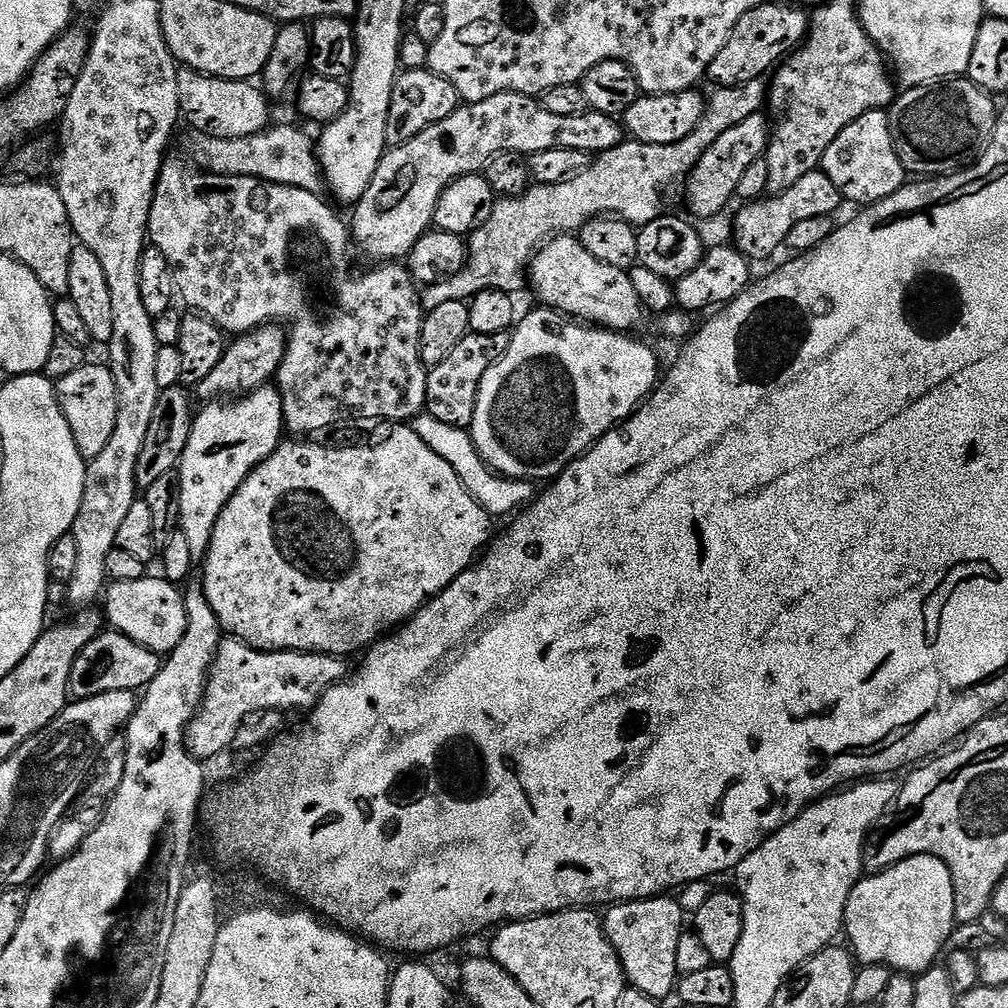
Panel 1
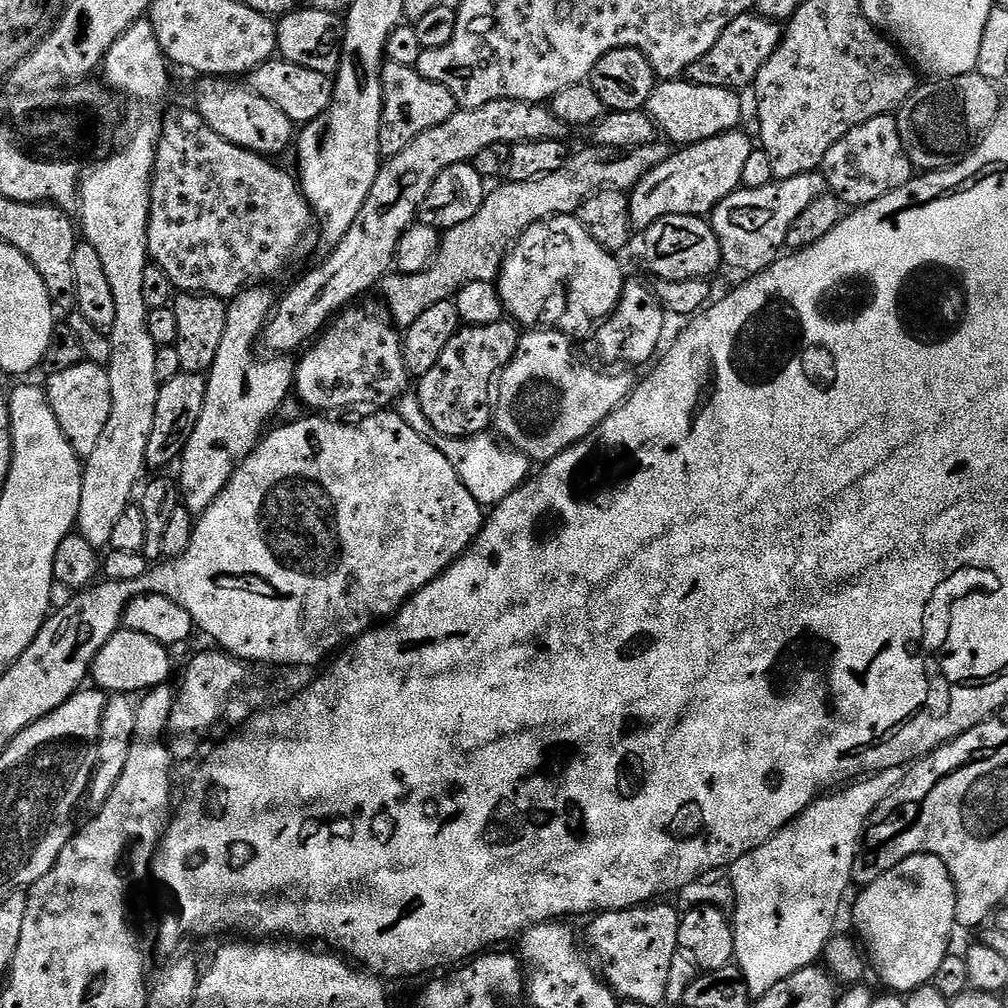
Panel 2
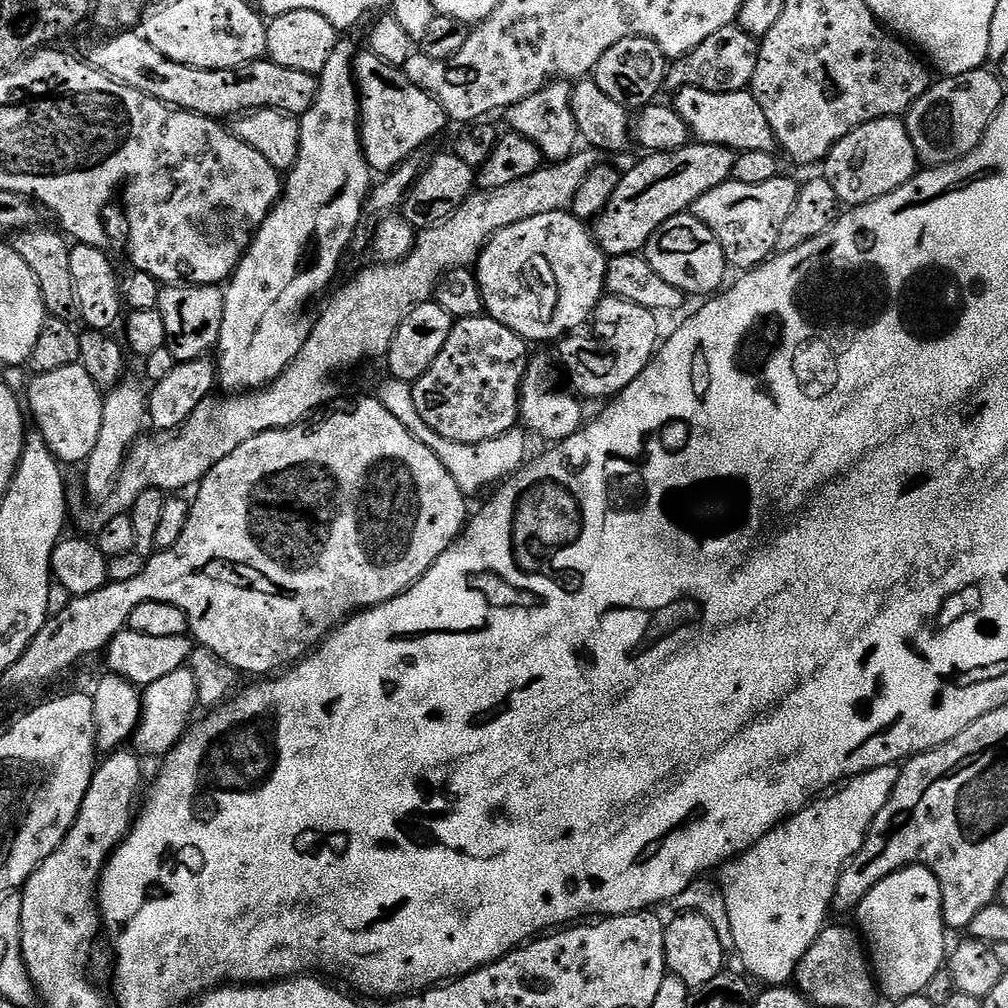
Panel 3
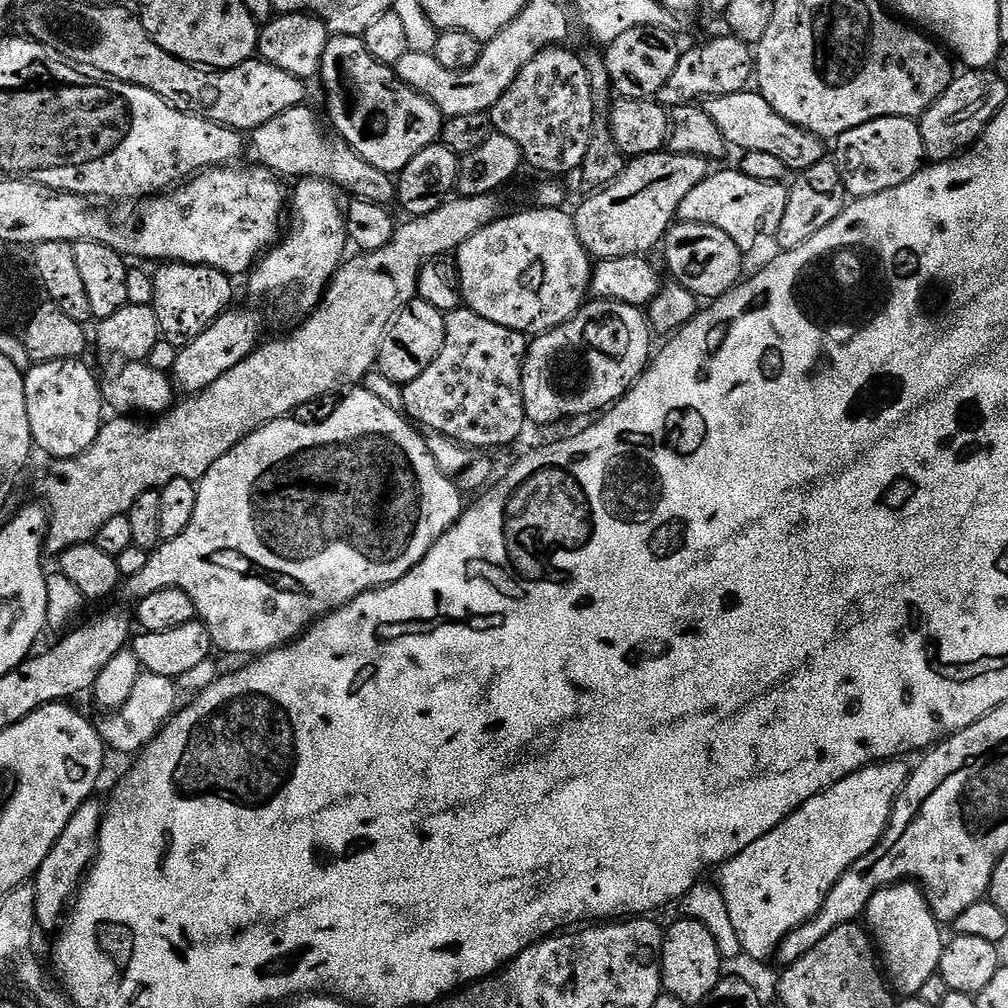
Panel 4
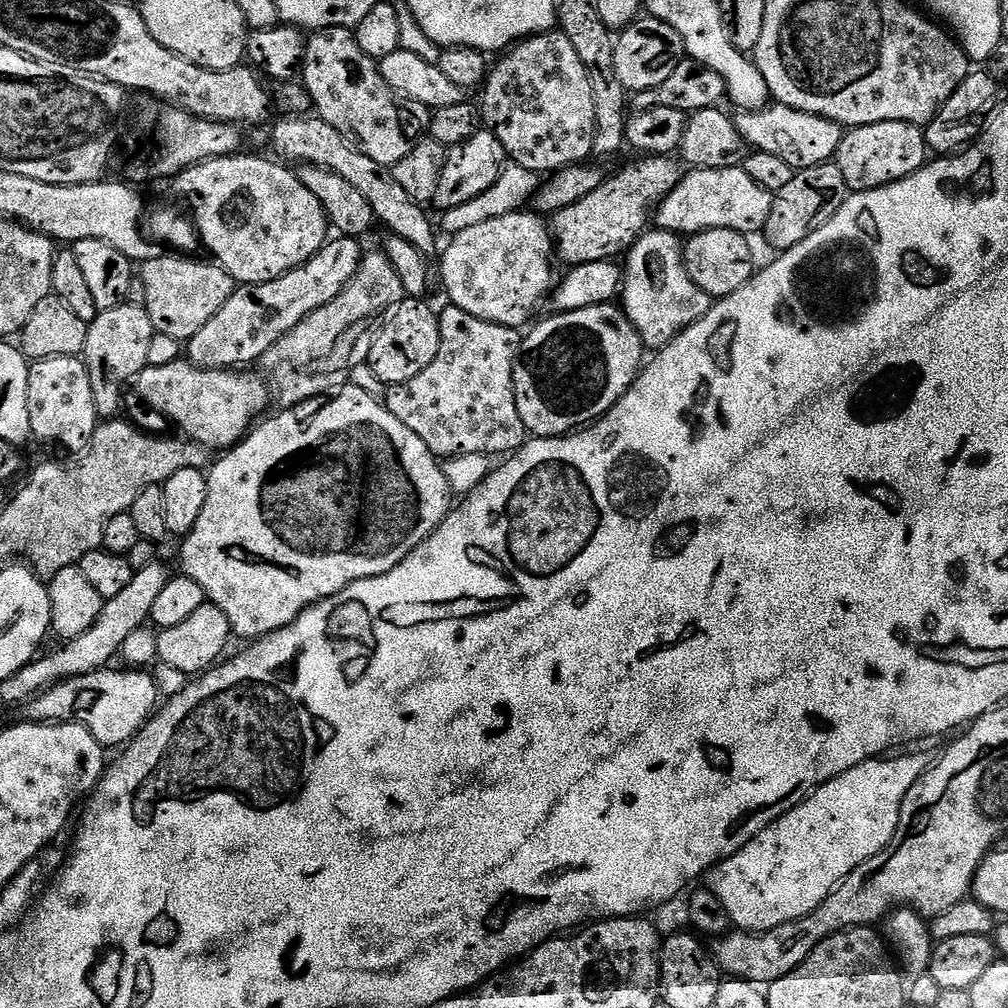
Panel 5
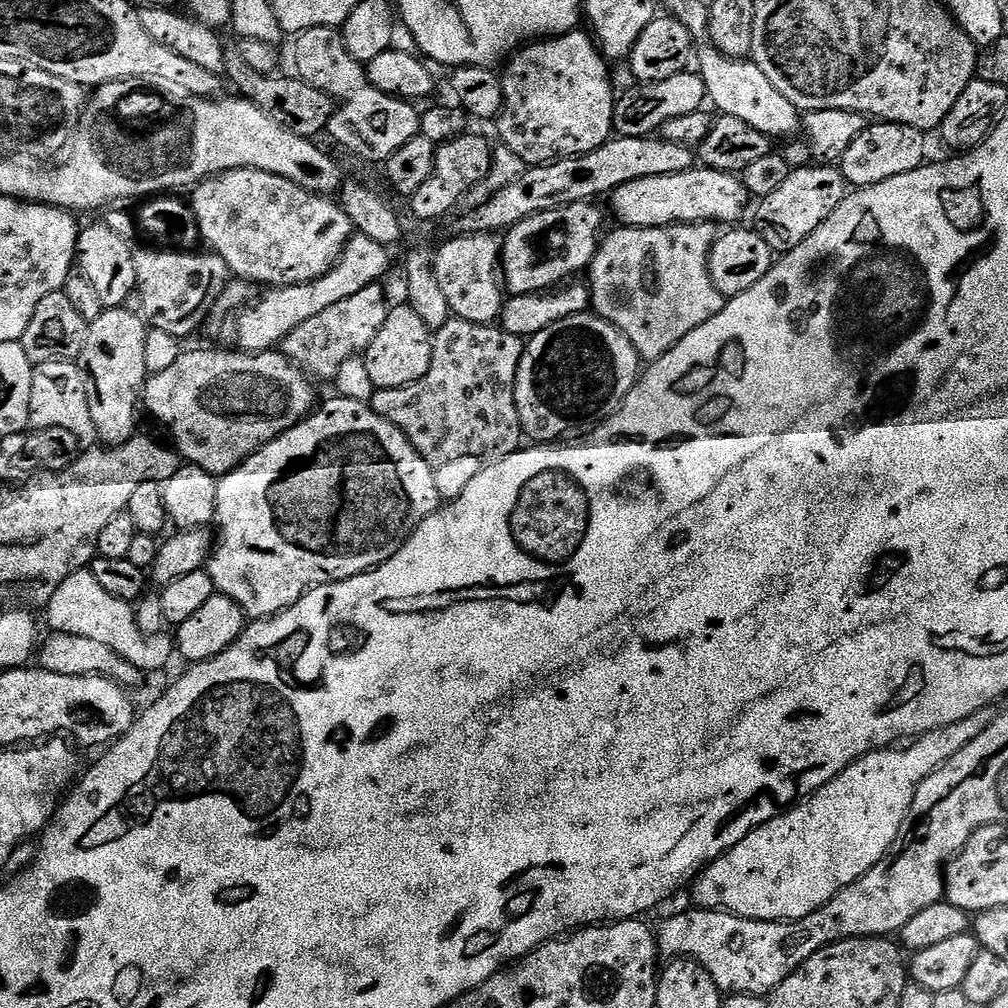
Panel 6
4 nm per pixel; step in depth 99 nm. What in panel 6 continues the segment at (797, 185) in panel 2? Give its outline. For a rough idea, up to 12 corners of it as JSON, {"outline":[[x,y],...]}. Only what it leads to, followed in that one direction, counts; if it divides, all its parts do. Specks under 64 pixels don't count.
{"outline":[[703,166],[612,191],[619,223],[732,226],[750,203],[739,175]]}

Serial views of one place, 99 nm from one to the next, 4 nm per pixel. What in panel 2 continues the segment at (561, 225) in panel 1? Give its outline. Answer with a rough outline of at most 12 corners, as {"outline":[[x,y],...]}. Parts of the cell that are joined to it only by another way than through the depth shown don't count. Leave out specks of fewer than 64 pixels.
{"outline":[[669,145],[591,147],[504,184],[441,235],[429,268],[385,276],[401,329],[463,284],[495,281],[512,245],[602,188],[632,189]]}

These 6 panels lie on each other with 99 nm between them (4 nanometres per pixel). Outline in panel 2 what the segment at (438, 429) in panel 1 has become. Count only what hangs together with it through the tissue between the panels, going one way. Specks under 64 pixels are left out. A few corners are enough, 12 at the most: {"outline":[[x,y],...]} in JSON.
{"outline":[[415,391],[394,411],[430,437],[480,505],[501,504],[533,461],[495,435],[433,432]]}

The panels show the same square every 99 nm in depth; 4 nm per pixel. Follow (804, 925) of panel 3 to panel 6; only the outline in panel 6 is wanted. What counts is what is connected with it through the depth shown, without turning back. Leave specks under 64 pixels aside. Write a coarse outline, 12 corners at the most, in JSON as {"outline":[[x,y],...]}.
{"outline":[[991,707],[868,752],[691,885],[801,920],[858,882]]}

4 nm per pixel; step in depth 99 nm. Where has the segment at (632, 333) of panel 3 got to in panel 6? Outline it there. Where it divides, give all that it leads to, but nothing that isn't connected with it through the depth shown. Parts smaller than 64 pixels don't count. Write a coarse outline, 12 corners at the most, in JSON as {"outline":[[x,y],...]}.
{"outline":[[599,314],[525,343],[523,435],[556,442],[607,420],[640,379],[630,338]]}

